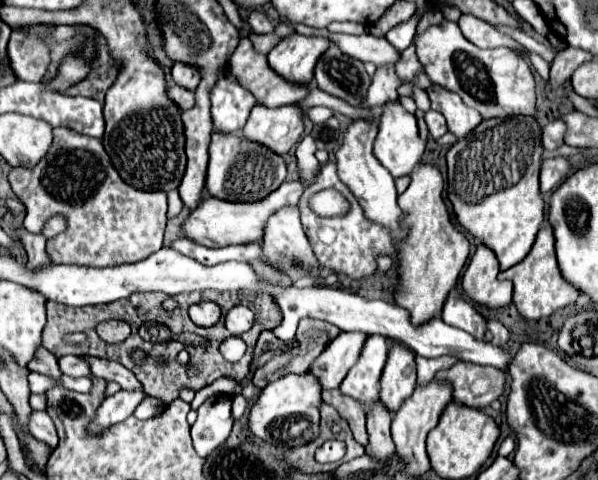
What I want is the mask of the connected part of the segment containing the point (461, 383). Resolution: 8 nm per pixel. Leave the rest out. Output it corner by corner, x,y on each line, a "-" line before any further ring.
455,362
447,370
435,374
437,382
447,382
453,388
453,398
471,406
487,408
503,394
505,374
493,366
475,366
471,362

